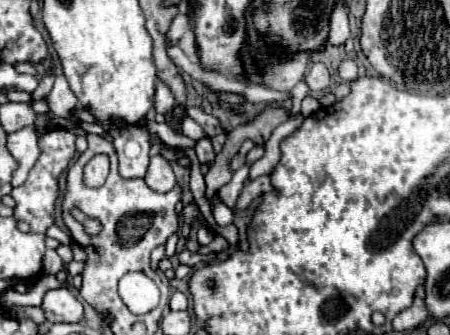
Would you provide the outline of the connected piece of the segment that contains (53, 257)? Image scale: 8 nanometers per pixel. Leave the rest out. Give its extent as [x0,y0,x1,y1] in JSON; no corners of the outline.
[42,249,63,274]

